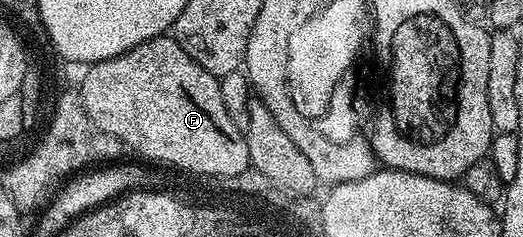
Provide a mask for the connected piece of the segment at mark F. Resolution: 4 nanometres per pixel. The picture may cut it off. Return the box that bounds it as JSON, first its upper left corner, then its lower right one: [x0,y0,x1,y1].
[78,34,249,177]

